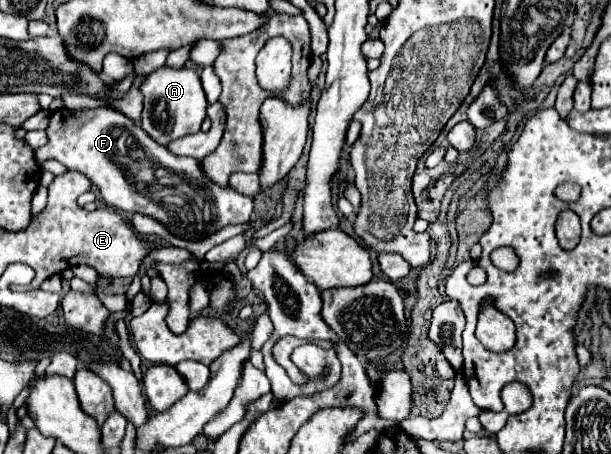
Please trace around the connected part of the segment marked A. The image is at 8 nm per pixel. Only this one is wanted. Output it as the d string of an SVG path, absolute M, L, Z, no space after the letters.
M164 64L154 72L146 74L144 82L140 84L140 92L144 96L142 130L150 138L158 140L158 144L168 144L170 140L178 140L200 130L200 124L206 118L208 102L200 84L200 76L194 68L170 68Z

